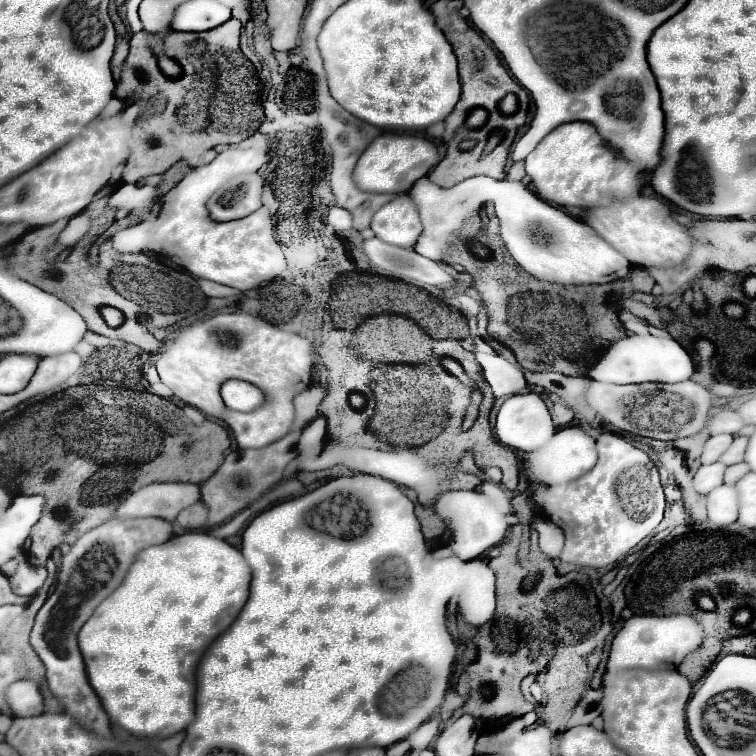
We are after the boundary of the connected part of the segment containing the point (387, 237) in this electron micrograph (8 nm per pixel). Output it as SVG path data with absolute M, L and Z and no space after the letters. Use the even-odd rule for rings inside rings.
M401 194L379 208L371 220L377 238L399 248L413 248L421 234L421 222L413 200Z

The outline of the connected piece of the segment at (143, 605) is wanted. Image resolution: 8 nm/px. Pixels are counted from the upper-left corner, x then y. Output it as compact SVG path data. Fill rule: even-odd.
M185 532L181 536L173 536L173 540L159 544L159 546L149 546L143 552L139 552L135 564L129 568L123 584L109 596L105 598L97 610L93 612L93 616L85 622L85 626L79 632L79 648L85 656L85 668L87 668L87 676L89 682L93 686L93 690L97 692L97 696L101 698L101 704L105 708L105 712L109 714L111 722L117 724L119 728L127 730L129 734L135 736L145 736L145 738L169 738L181 730L185 730L195 716L195 670L197 664L201 662L201 656L205 654L205 650L209 648L209 644L213 644L213 640L217 636L221 636L221 632L225 632L233 620L239 616L241 608L245 606L245 600L249 598L249 582L251 582L251 568L245 564L243 554L233 548L231 544L227 544L221 538L215 538L207 532Z

